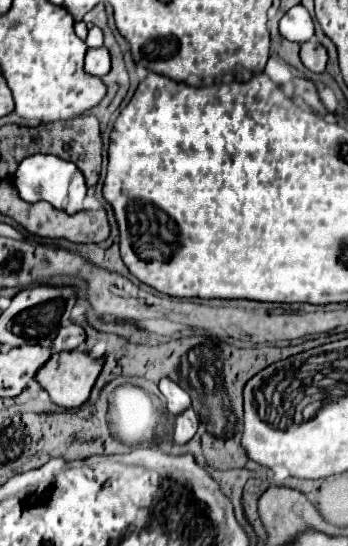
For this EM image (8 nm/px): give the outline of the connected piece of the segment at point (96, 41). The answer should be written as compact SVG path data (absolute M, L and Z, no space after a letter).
M97 26L92 27L88 32L85 42L88 48L98 48L103 46L104 36L102 30Z

